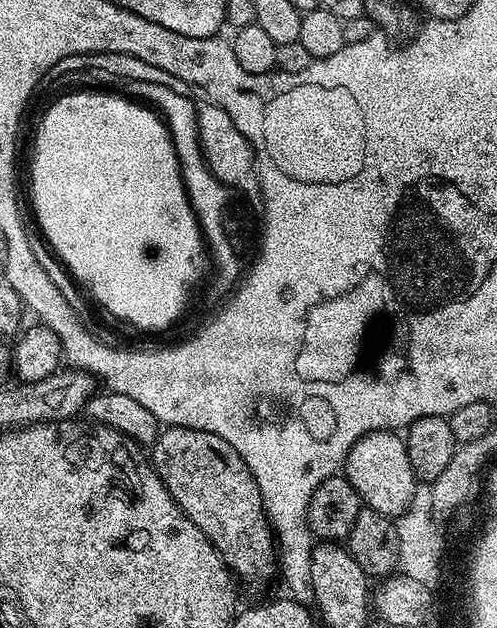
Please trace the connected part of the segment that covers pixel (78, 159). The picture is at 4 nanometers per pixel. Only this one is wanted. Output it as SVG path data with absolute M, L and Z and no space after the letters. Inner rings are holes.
M79 89L64 93L61 97L63 105L48 104L43 111L47 117L47 129L43 129L43 137L39 137L39 161L35 162L35 198L39 205L39 216L43 217L40 232L51 237L58 246L59 253L71 261L71 268L79 277L83 277L93 291L94 302L111 305L115 313L123 313L123 317L131 317L131 321L139 321L139 325L167 325L179 309L183 309L183 301L187 301L187 293L191 293L191 285L199 281L199 273L209 273L209 267L203 263L203 249L199 249L199 233L195 233L195 221L191 221L191 209L187 209L187 201L183 201L183 189L179 189L179 173L175 173L175 144L171 142L171 133L166 124L150 106L145 106L125 95L115 96L112 93L104 97L95 97L89 89Z

